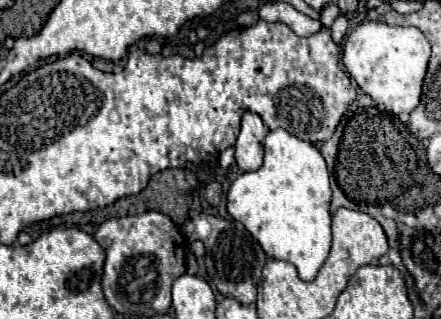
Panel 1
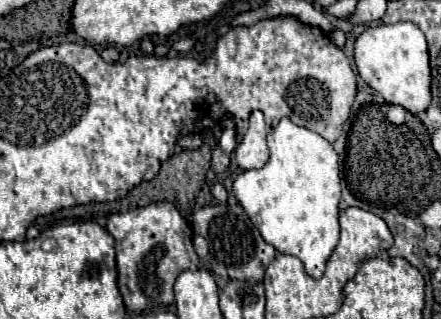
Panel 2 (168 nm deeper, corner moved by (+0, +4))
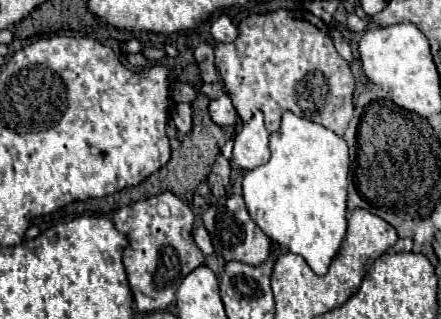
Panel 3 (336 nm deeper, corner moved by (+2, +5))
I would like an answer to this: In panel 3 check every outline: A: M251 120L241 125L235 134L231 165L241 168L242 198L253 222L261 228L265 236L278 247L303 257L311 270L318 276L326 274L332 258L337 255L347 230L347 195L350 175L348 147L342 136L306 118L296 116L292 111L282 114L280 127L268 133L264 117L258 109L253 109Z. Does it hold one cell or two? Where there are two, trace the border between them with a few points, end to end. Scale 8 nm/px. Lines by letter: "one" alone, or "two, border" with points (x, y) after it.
A: two, border (270, 133), (267, 142), (269, 146), (268, 159), (264, 163), (242, 172)

